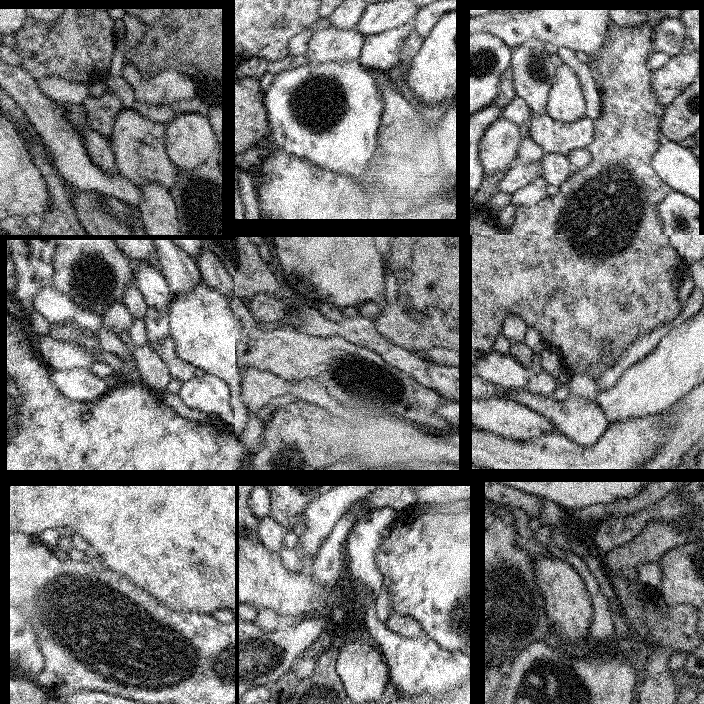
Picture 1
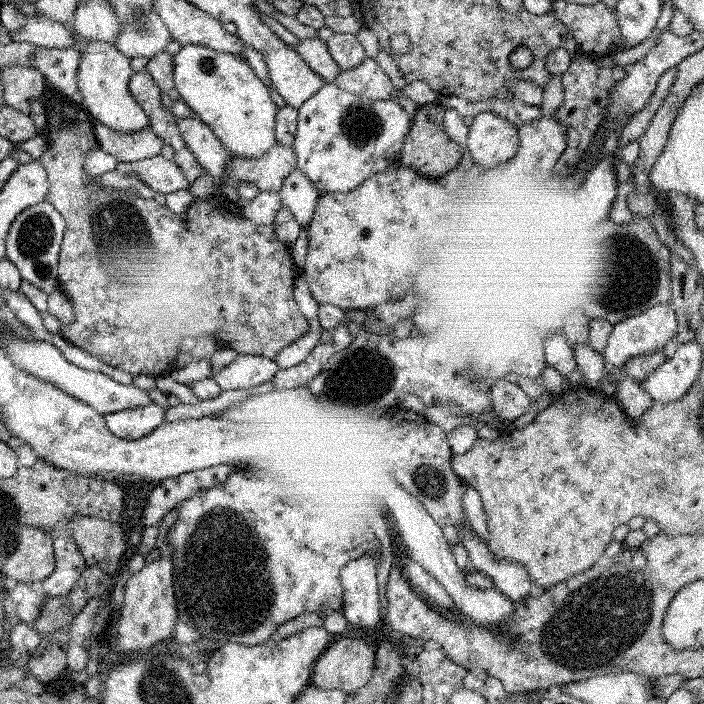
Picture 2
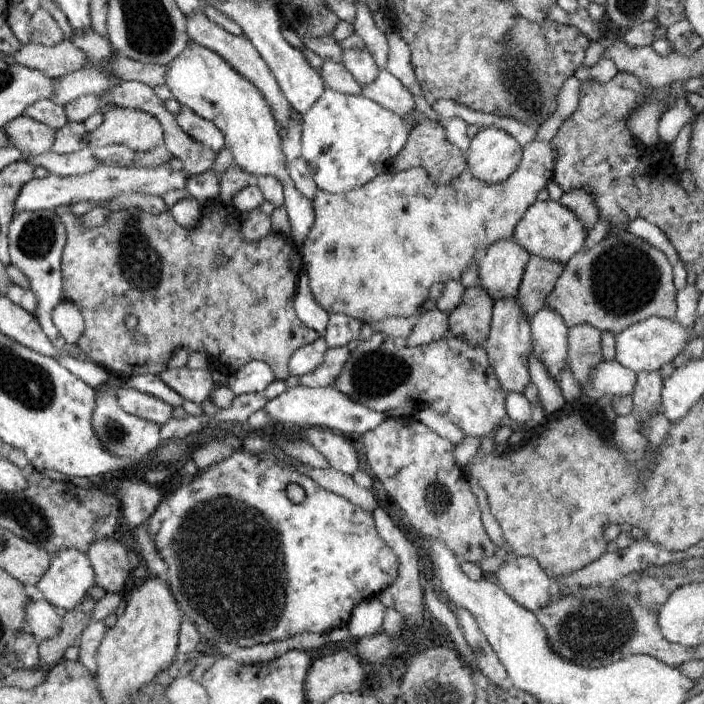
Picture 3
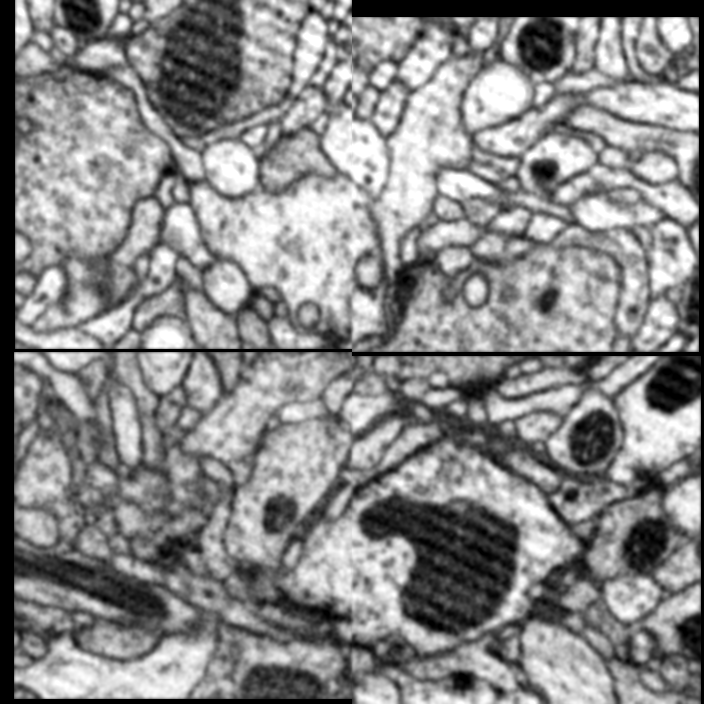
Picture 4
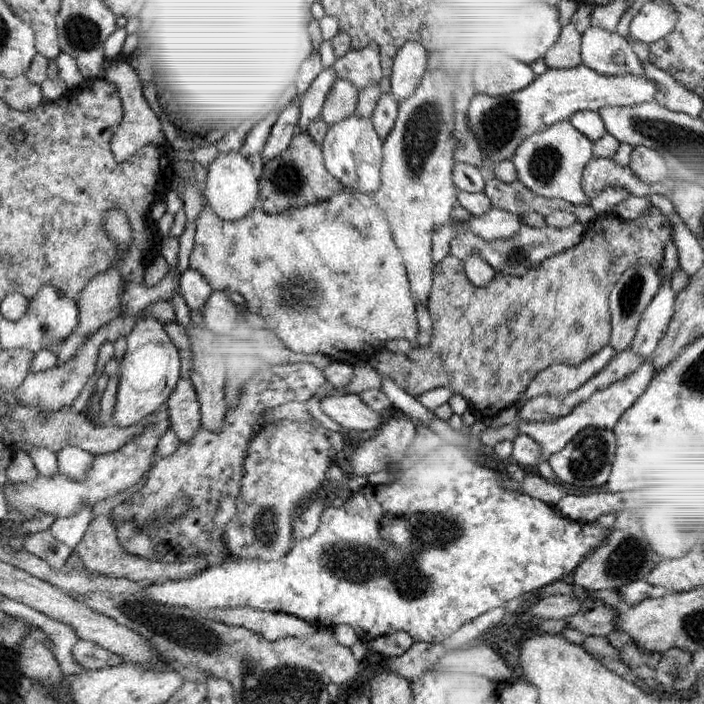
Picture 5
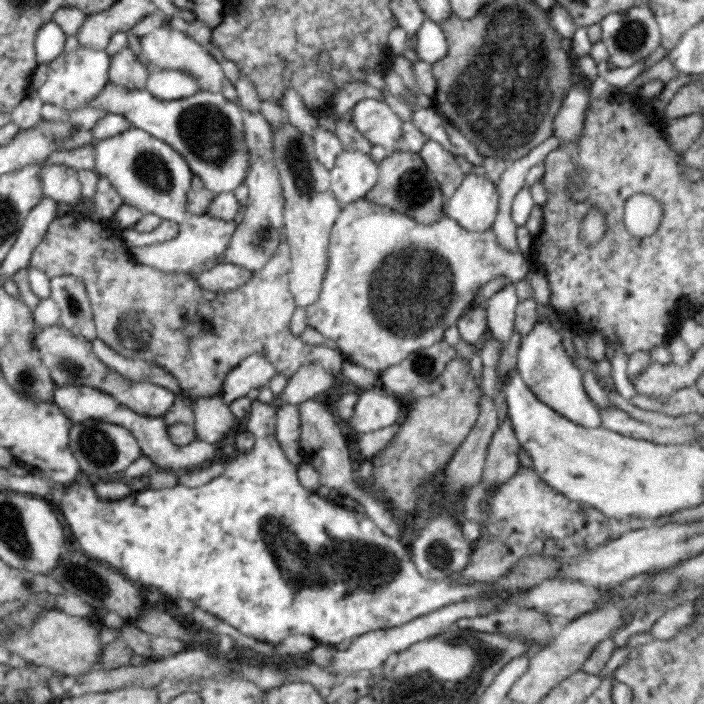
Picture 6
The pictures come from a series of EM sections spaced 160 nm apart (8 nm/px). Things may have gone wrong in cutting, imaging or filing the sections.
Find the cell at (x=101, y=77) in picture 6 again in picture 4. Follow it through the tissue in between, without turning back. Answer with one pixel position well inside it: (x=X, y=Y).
(x=609, y=60)

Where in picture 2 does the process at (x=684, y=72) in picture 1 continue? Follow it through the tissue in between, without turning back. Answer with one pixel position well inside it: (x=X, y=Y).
(x=23, y=84)

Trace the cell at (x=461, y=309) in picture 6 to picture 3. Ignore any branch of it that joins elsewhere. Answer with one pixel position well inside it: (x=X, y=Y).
(x=373, y=253)

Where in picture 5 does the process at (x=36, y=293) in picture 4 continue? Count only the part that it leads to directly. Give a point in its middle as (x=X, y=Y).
(x=46, y=319)

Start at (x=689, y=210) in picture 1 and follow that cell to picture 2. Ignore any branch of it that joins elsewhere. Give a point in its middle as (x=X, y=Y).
(x=35, y=241)

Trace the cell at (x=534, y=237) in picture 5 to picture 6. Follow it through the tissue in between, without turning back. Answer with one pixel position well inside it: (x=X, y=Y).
(x=262, y=232)

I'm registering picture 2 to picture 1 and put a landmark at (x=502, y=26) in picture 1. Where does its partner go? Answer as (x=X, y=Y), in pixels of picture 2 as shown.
(x=183, y=27)

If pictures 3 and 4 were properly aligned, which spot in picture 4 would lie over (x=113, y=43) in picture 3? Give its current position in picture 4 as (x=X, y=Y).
(x=585, y=59)

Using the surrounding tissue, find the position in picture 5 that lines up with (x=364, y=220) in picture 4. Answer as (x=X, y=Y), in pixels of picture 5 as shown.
(x=382, y=209)

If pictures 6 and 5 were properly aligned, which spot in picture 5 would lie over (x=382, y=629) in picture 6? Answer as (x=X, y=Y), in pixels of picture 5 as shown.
(x=326, y=621)

